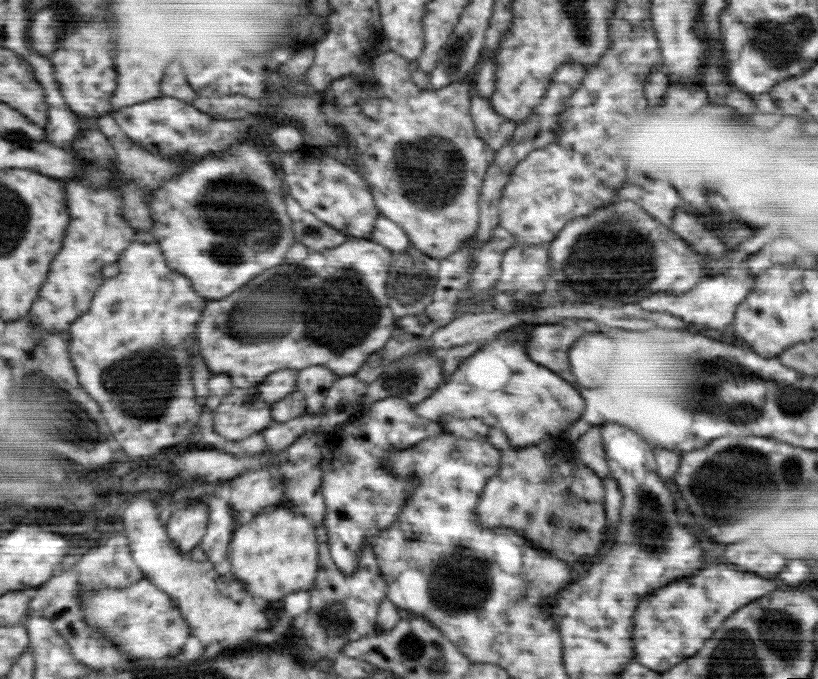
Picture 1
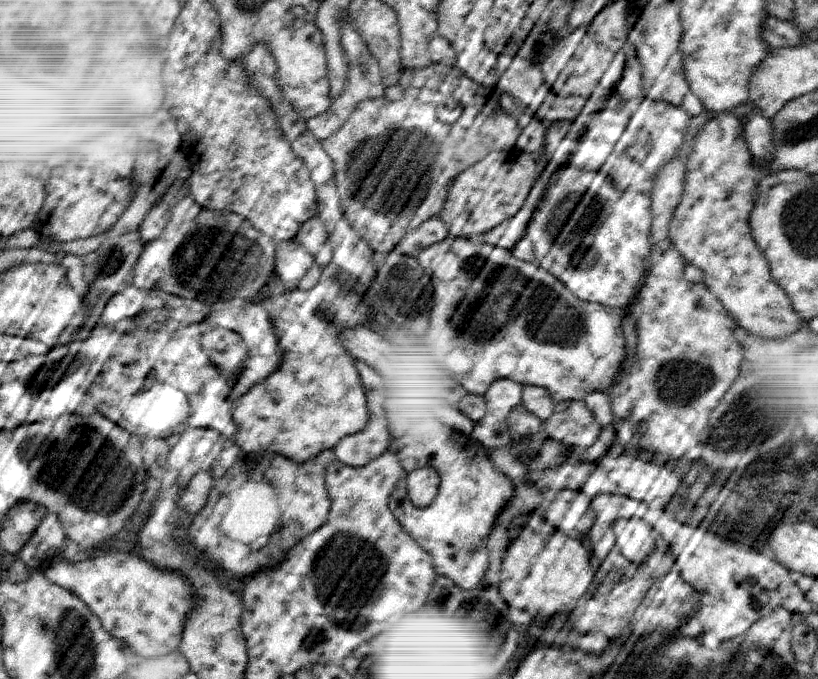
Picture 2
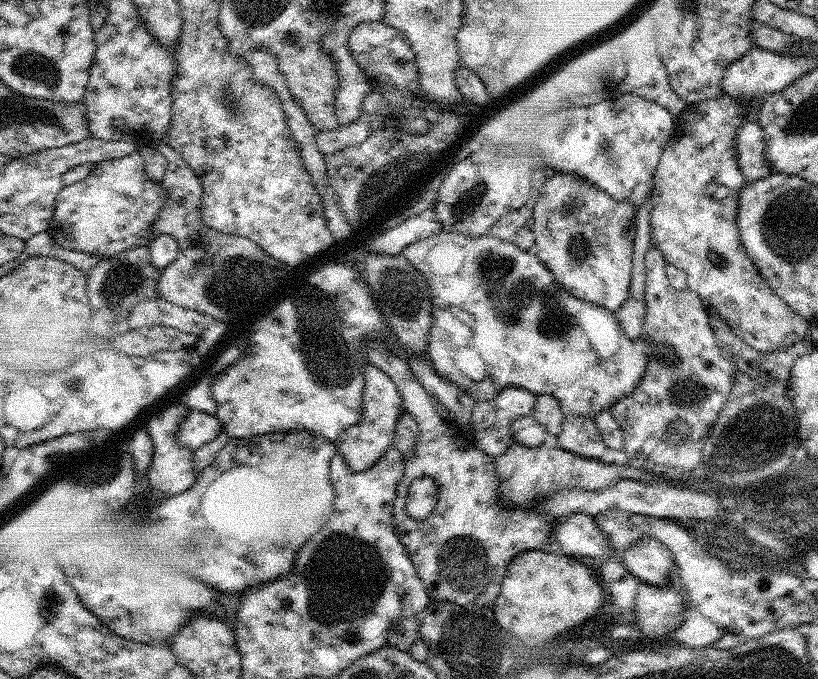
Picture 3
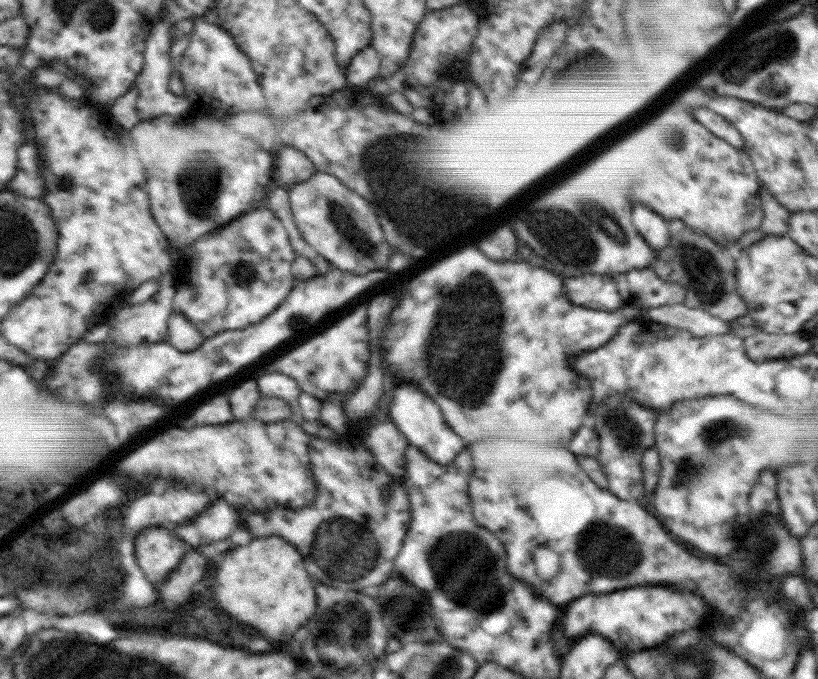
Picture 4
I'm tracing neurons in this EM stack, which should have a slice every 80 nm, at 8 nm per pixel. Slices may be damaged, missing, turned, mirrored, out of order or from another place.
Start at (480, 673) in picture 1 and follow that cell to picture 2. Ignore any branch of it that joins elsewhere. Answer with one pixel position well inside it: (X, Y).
(314, 675)

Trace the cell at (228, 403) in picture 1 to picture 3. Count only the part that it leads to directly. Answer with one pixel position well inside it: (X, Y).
(582, 437)

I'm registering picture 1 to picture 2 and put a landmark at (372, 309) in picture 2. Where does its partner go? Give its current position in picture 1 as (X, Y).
(445, 309)

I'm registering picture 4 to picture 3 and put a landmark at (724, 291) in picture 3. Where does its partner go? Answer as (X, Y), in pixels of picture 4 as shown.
(83, 300)

